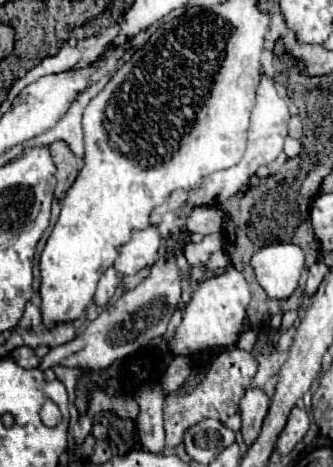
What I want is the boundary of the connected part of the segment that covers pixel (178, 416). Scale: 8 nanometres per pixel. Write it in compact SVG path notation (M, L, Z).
M232 348L232 350L224 350L224 352L214 354L208 362L208 372L206 372L204 380L190 394L166 398L166 402L164 402L166 448L176 448L184 438L184 430L198 424L204 418L218 418L220 422L226 422L232 414L236 414L238 402L240 402L242 394L246 392L244 386L251 383L251 378L254 378L257 370L258 362L256 362L256 358L252 362L250 352Z

